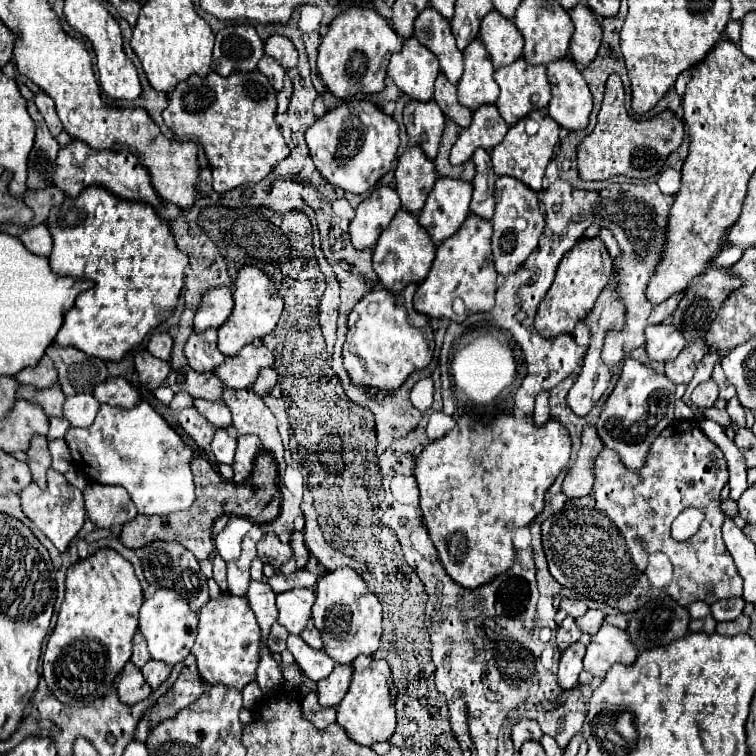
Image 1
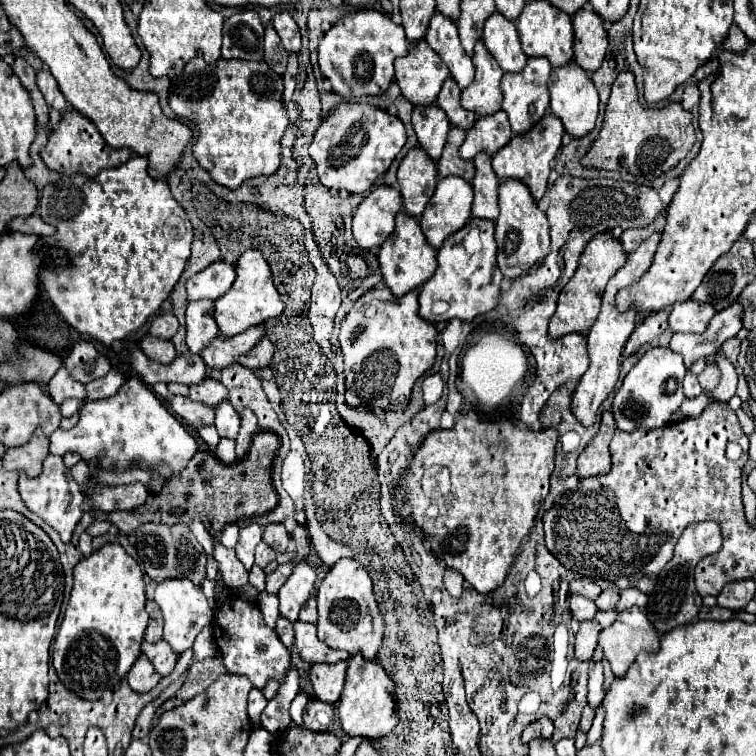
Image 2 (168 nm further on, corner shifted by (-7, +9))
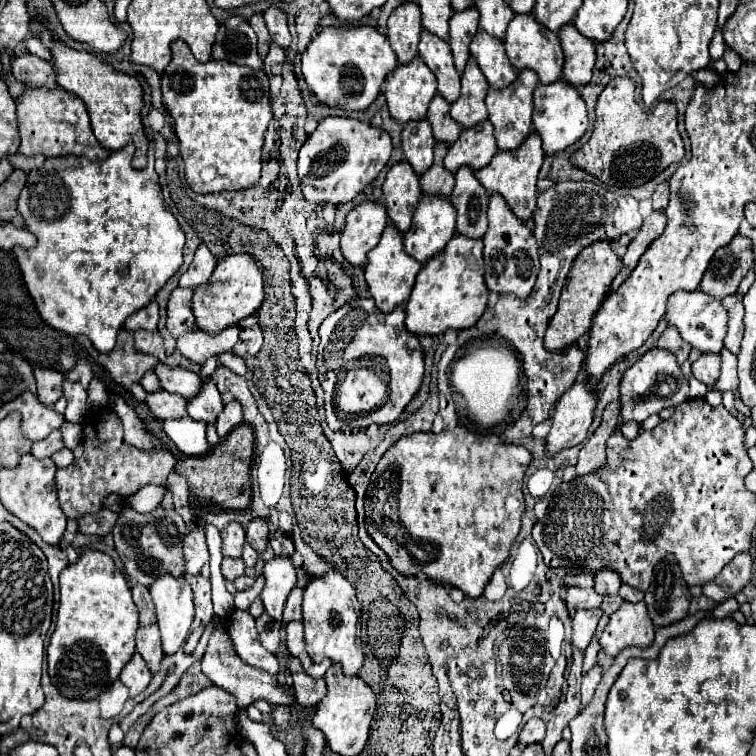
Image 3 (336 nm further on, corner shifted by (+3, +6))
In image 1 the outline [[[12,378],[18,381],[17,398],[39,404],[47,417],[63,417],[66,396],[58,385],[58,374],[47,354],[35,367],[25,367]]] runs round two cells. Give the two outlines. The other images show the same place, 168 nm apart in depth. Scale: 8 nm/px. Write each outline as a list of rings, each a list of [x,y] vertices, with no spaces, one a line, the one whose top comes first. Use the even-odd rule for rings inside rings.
[[[47,354],[43,355],[42,360],[39,360],[35,367],[25,367],[12,378],[18,381],[18,385],[30,385],[37,389],[48,388],[53,384],[58,384],[58,374]]]
[[[53,384],[48,388],[37,389],[30,385],[18,385],[17,398],[23,398],[31,403],[39,404],[47,417],[63,417],[65,393],[60,385]]]

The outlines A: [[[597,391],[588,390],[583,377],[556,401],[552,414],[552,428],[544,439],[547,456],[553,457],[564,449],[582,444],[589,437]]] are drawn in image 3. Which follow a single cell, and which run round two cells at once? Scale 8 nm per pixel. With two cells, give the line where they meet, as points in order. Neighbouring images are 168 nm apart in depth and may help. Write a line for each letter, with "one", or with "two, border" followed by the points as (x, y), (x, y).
A: one

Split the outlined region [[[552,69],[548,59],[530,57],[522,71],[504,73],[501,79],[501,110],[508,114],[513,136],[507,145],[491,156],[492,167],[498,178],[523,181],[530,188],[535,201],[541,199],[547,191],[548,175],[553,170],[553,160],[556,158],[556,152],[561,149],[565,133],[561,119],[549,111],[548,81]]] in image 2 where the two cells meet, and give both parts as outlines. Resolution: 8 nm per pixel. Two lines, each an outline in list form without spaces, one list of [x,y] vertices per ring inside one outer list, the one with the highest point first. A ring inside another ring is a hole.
[[[530,57],[522,71],[517,73],[505,72],[501,79],[503,99],[501,110],[508,114],[513,134],[522,134],[530,130],[549,111],[550,93],[548,81],[552,72],[552,64],[545,58]]]
[[[548,111],[539,121],[534,123],[530,130],[522,134],[513,134],[510,142],[492,155],[492,167],[501,180],[508,178],[523,181],[535,201],[538,201],[545,195],[547,186],[549,186],[550,171],[553,170],[553,160],[556,158],[556,152],[561,149],[562,137],[565,133],[564,125],[561,119],[555,117]]]

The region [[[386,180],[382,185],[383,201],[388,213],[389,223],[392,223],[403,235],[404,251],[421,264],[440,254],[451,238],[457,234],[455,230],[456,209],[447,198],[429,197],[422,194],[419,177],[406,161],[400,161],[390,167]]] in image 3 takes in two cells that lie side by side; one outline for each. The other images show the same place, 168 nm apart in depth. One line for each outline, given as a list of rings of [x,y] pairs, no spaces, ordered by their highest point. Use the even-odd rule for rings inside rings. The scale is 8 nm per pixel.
[[[400,161],[390,167],[385,179],[382,205],[388,213],[389,223],[404,235],[412,224],[416,206],[423,196],[418,174],[406,161]]]
[[[421,196],[412,224],[403,235],[404,251],[421,264],[440,254],[455,230],[456,209],[447,198]]]

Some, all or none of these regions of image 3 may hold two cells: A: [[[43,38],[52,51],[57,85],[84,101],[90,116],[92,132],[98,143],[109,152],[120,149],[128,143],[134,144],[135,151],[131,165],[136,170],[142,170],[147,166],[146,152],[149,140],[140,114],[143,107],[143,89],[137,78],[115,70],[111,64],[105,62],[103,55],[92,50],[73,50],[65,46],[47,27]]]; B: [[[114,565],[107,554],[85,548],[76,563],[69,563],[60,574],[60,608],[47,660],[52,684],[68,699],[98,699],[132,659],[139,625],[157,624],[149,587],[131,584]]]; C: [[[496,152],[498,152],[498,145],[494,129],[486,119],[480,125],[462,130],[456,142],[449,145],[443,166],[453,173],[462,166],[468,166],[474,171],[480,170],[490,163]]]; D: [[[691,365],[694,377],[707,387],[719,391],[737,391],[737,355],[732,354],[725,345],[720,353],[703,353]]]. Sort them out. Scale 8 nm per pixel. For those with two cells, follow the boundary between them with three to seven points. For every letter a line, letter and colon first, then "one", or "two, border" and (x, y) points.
A: one
B: two, border (131, 584), (130, 593), (138, 611), (139, 624)
C: one
D: two, border (720, 353), (720, 373), (712, 387)

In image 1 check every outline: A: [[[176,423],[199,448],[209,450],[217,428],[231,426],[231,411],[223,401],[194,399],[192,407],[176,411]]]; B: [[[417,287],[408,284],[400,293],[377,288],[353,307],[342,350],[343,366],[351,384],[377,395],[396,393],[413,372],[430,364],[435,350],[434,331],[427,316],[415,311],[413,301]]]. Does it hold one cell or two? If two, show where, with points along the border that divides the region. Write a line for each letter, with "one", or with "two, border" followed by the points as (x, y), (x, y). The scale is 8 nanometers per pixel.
A: two, border (192, 407), (204, 417), (216, 428)
B: one

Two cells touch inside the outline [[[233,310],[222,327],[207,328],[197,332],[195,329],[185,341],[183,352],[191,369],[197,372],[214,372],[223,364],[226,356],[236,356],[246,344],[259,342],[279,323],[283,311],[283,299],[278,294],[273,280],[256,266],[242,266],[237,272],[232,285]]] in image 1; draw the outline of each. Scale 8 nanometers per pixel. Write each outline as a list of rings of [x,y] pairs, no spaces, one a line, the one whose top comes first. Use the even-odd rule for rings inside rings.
[[[242,266],[232,285],[233,310],[226,323],[218,328],[217,348],[226,356],[236,356],[246,344],[259,342],[279,323],[283,311],[283,299],[273,280],[256,266]]]
[[[207,328],[207,331],[197,332],[195,329],[185,341],[183,352],[191,369],[197,372],[214,372],[223,364],[225,355],[217,348],[217,328]]]

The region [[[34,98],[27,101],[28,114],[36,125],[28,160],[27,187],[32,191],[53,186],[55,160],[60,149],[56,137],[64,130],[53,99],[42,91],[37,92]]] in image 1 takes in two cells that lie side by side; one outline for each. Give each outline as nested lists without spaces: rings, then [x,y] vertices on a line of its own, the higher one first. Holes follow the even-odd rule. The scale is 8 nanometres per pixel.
[[[42,91],[37,92],[34,98],[34,103],[38,108],[38,112],[41,114],[42,118],[44,118],[44,122],[47,123],[49,131],[52,136],[57,137],[64,129],[61,119],[57,114],[57,109],[53,99]]]
[[[34,100],[27,101],[27,109],[36,125],[34,145],[28,160],[27,187],[29,190],[36,191],[37,188],[53,186],[52,179],[56,169],[55,160],[60,146],[56,137],[52,136],[49,131],[44,118],[38,112]]]

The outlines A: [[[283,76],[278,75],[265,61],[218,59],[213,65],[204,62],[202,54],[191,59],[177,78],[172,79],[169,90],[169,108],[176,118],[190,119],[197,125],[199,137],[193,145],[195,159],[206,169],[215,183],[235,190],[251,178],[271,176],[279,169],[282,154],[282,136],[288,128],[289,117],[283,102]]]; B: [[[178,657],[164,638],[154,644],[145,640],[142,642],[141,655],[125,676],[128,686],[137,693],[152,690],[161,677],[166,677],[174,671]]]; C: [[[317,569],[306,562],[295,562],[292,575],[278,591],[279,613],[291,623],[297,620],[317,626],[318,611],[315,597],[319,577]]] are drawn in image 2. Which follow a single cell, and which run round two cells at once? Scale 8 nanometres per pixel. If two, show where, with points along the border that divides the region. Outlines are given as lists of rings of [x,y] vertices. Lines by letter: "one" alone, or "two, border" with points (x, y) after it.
A: one
B: two, border (141, 653), (146, 656), (153, 668), (161, 676)
C: two, border (314, 596), (299, 611), (299, 619)

